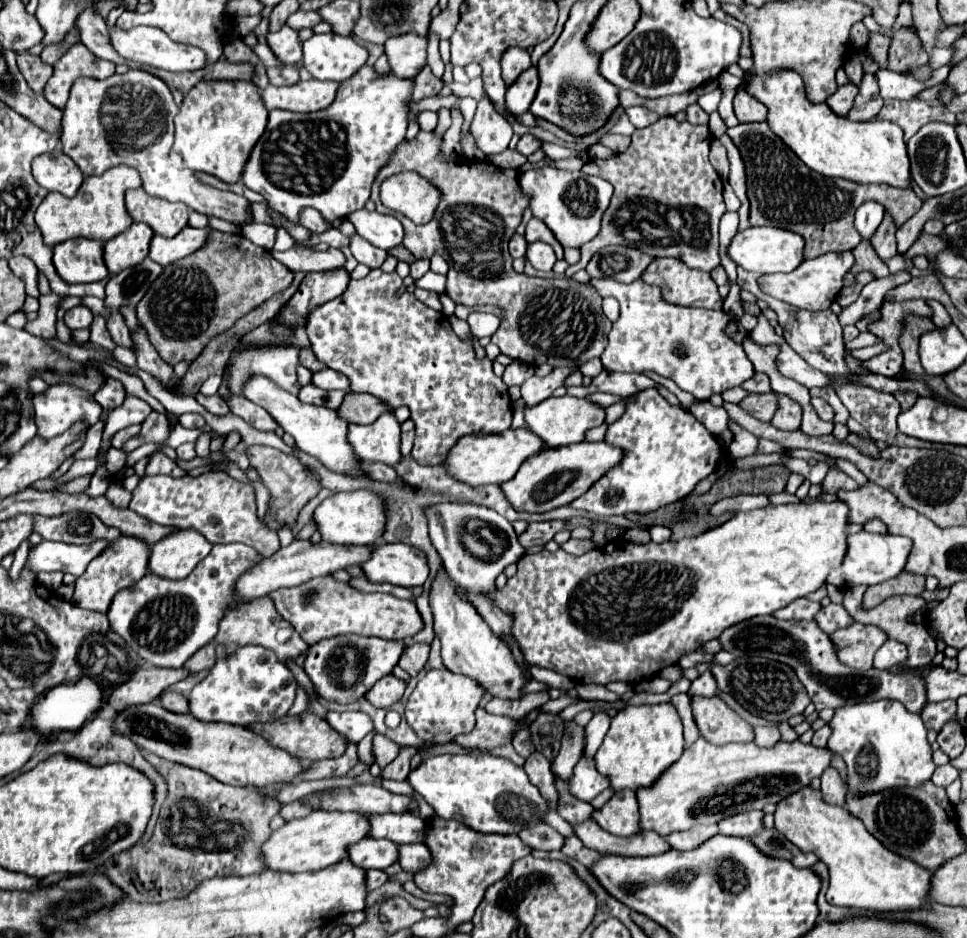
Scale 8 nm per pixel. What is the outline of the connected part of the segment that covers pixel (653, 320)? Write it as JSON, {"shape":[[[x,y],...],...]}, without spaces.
{"shape":[[[590,279],[590,285],[596,287],[600,297],[614,297],[620,303],[620,319],[612,325],[612,331],[608,333],[608,347],[602,353],[602,365],[606,371],[622,371],[622,373],[652,371],[672,379],[682,391],[688,391],[696,399],[704,399],[704,401],[712,393],[724,393],[726,389],[738,387],[754,375],[754,367],[750,359],[744,355],[744,349],[724,335],[724,327],[730,321],[726,313],[666,303],[660,295],[660,287],[646,285],[642,279],[630,285],[618,283],[614,279]]]}

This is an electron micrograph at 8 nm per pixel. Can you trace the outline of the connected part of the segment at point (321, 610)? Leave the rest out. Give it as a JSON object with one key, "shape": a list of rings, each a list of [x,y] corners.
{"shape":[[[316,577],[298,587],[278,589],[272,591],[270,597],[274,599],[278,613],[292,623],[308,645],[348,633],[388,641],[410,641],[418,631],[424,629],[424,619],[414,601],[398,599],[388,593],[360,593],[346,583],[334,581],[332,577]]]}

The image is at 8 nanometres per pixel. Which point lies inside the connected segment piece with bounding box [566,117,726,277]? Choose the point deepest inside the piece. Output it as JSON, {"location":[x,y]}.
{"location":[667,162]}

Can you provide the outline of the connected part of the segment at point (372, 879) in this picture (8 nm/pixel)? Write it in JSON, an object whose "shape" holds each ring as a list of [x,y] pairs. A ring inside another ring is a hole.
{"shape":[[[368,869],[366,871],[366,883],[368,883],[368,891],[378,889],[380,885],[384,885],[388,879],[388,875],[384,871],[376,871],[376,869]]]}

